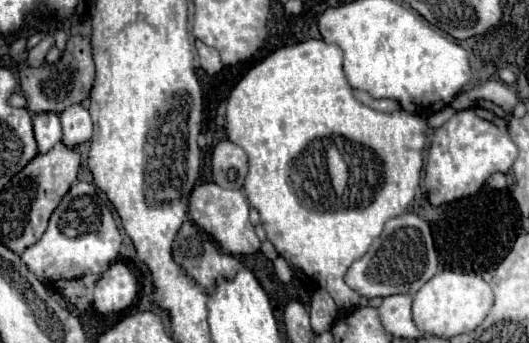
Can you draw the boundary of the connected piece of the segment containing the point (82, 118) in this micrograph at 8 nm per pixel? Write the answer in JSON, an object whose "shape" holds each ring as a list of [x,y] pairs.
{"shape":[[[71,105],[61,115],[61,127],[63,127],[63,143],[69,147],[83,145],[91,139],[93,123],[91,115],[83,105]]]}

